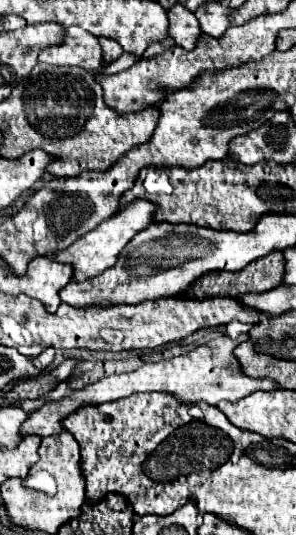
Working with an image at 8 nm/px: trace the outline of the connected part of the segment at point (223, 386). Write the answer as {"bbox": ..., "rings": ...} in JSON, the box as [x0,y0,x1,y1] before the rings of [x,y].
{"bbox":[20,334,278,436],"rings":[[[226,334],[216,336],[214,340],[194,348],[188,354],[170,358],[170,360],[162,360],[162,362],[148,362],[144,366],[140,366],[134,372],[128,374],[114,374],[114,376],[106,376],[100,378],[94,384],[88,384],[80,390],[74,390],[70,396],[60,398],[60,400],[52,400],[46,402],[40,410],[36,410],[36,414],[32,414],[24,426],[20,428],[20,432],[26,434],[38,434],[38,436],[50,436],[50,434],[60,434],[62,426],[60,420],[66,418],[68,414],[72,414],[76,408],[80,408],[82,404],[102,404],[102,402],[110,402],[110,400],[120,400],[120,398],[128,398],[134,392],[172,392],[176,394],[182,402],[208,402],[208,404],[218,404],[220,400],[228,400],[228,402],[236,402],[240,398],[244,398],[250,392],[256,390],[276,390],[278,384],[270,378],[248,378],[248,374],[244,374],[240,370],[240,364],[236,362],[234,356],[234,348],[238,346],[238,342],[244,338],[248,338],[248,334],[240,334],[236,340],[232,340]]]}

